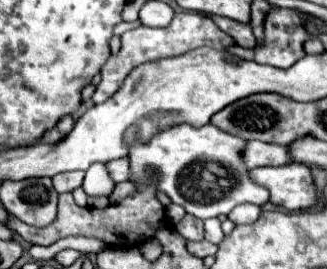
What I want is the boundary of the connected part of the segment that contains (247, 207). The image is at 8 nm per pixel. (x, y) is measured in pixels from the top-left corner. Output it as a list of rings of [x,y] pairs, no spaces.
[[[239,204],[237,208],[233,208],[229,212],[229,220],[233,224],[253,224],[261,214],[261,208],[257,208],[255,204]]]

